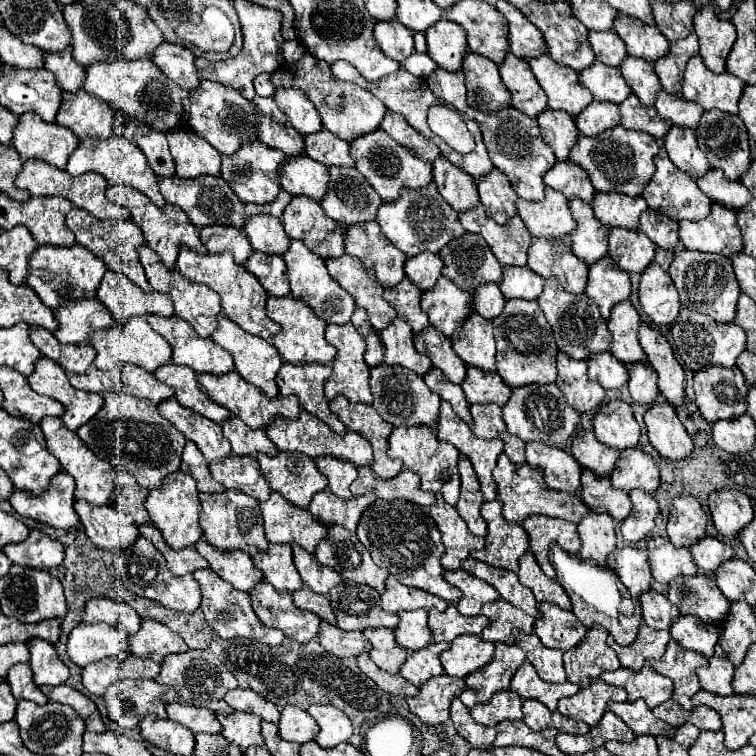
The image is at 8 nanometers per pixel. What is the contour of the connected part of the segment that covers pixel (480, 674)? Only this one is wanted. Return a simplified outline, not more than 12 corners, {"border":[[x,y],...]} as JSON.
{"border":[[496,642],[494,660],[466,678],[462,704],[488,702],[506,690],[526,654]]}

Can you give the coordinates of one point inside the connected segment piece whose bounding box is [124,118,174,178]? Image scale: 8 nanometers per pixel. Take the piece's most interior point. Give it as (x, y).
(154, 144)

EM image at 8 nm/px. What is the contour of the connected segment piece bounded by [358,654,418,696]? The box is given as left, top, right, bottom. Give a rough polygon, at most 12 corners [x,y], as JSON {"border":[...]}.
{"border":[[368,654],[358,666],[384,692],[416,696],[418,688],[400,674],[380,670]]}

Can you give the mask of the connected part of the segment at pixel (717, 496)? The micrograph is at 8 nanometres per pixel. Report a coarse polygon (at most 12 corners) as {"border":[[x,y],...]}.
{"border":[[738,490],[708,496],[714,528],[736,536],[750,524],[752,502]]}

